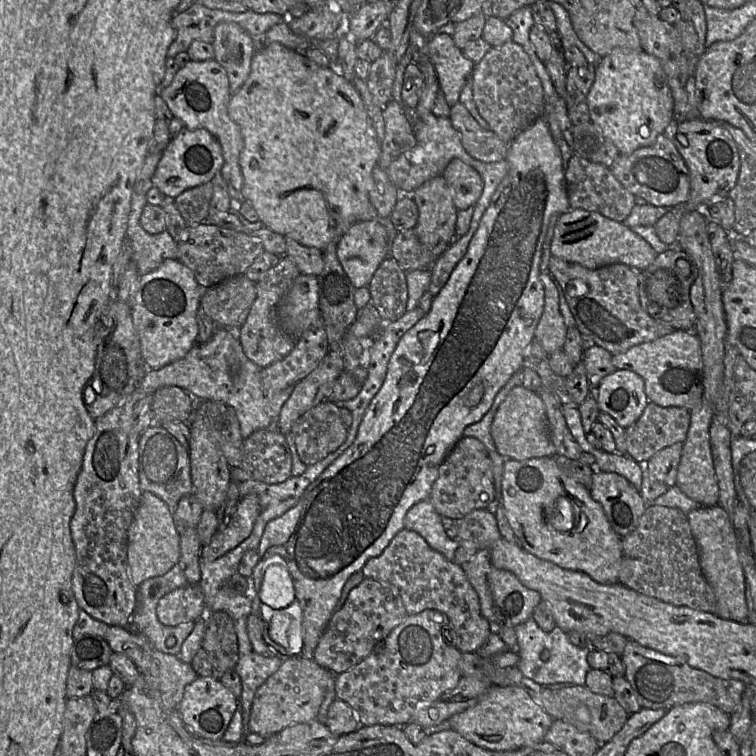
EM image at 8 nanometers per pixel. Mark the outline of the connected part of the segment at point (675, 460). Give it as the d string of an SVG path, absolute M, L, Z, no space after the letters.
M683 443L663 448L647 461L647 471L668 487L676 484L676 475Z

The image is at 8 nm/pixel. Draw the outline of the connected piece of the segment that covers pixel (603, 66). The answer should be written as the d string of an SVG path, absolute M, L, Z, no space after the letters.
M615 48L603 56L596 65L587 104L591 121L623 155L652 145L674 121L674 98L667 75L660 61L643 49Z

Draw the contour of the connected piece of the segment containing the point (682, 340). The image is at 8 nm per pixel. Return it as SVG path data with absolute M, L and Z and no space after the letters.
M694 329L673 332L650 342L635 345L624 353L612 356L616 369L631 370L644 381L645 393L649 401L662 407L682 407L690 411L704 400L704 366L701 344Z

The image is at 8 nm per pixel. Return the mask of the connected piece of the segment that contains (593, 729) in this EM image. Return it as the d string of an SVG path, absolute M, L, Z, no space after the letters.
M586 686L557 689L562 720L580 731L589 732L601 745L608 742L625 724L629 714L615 697L593 693Z

